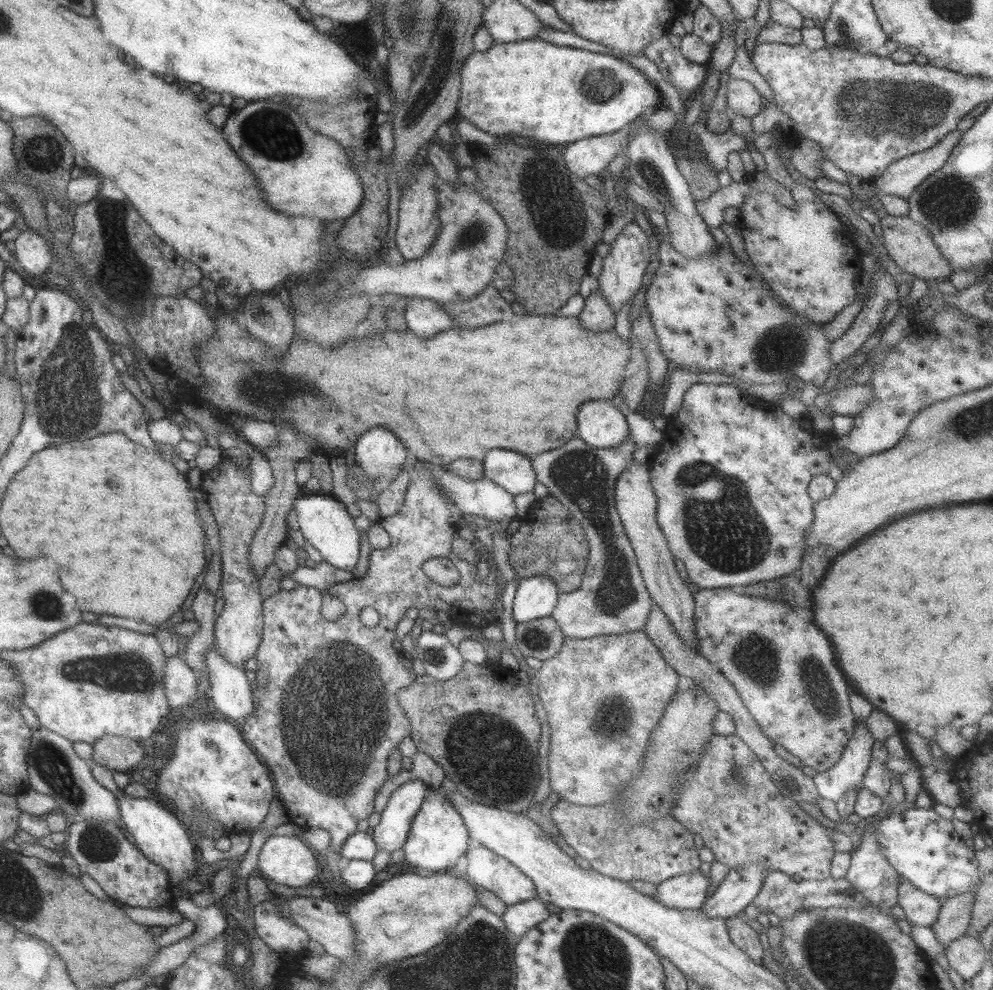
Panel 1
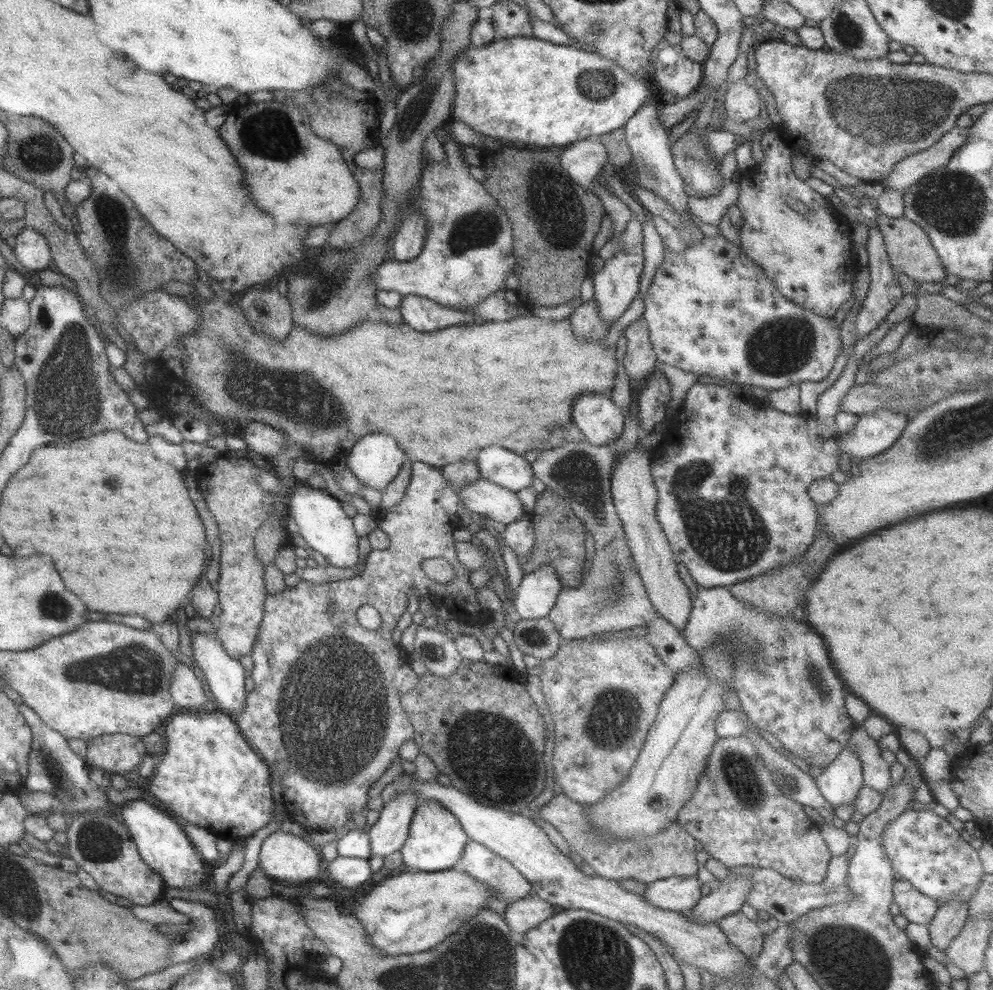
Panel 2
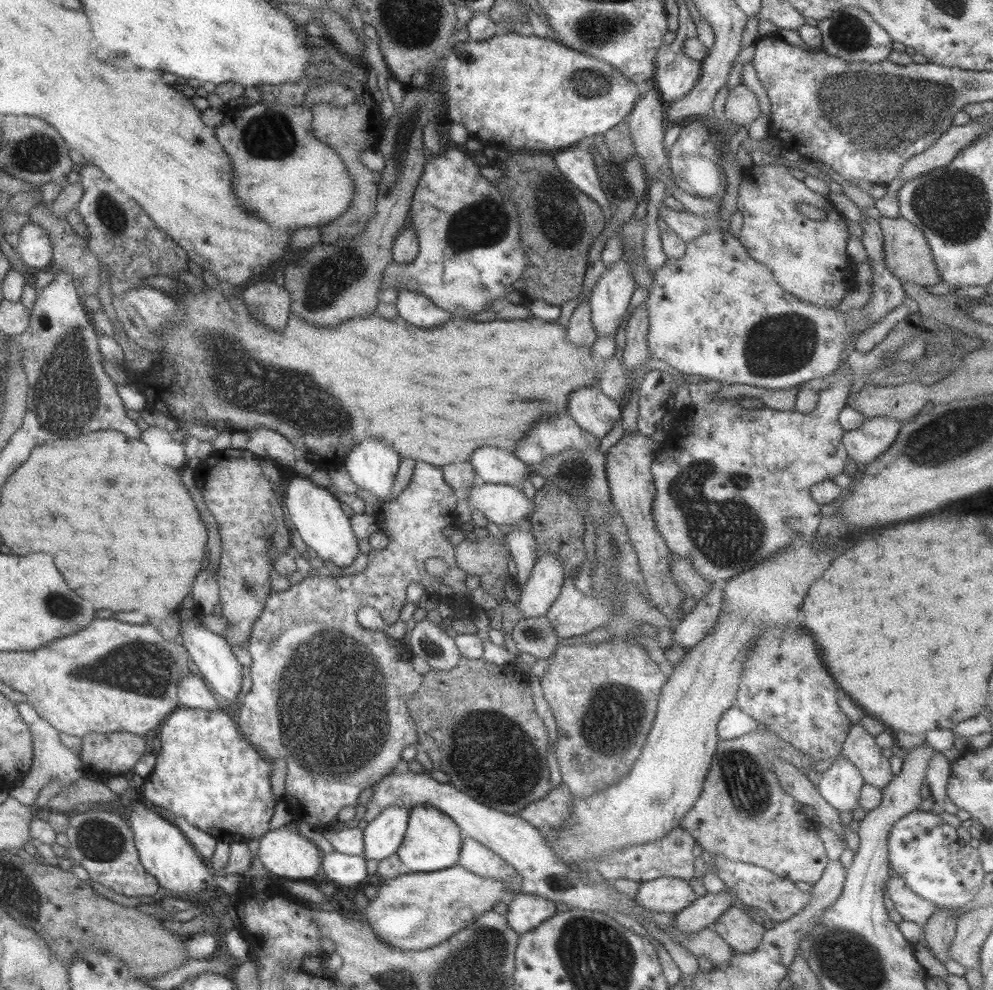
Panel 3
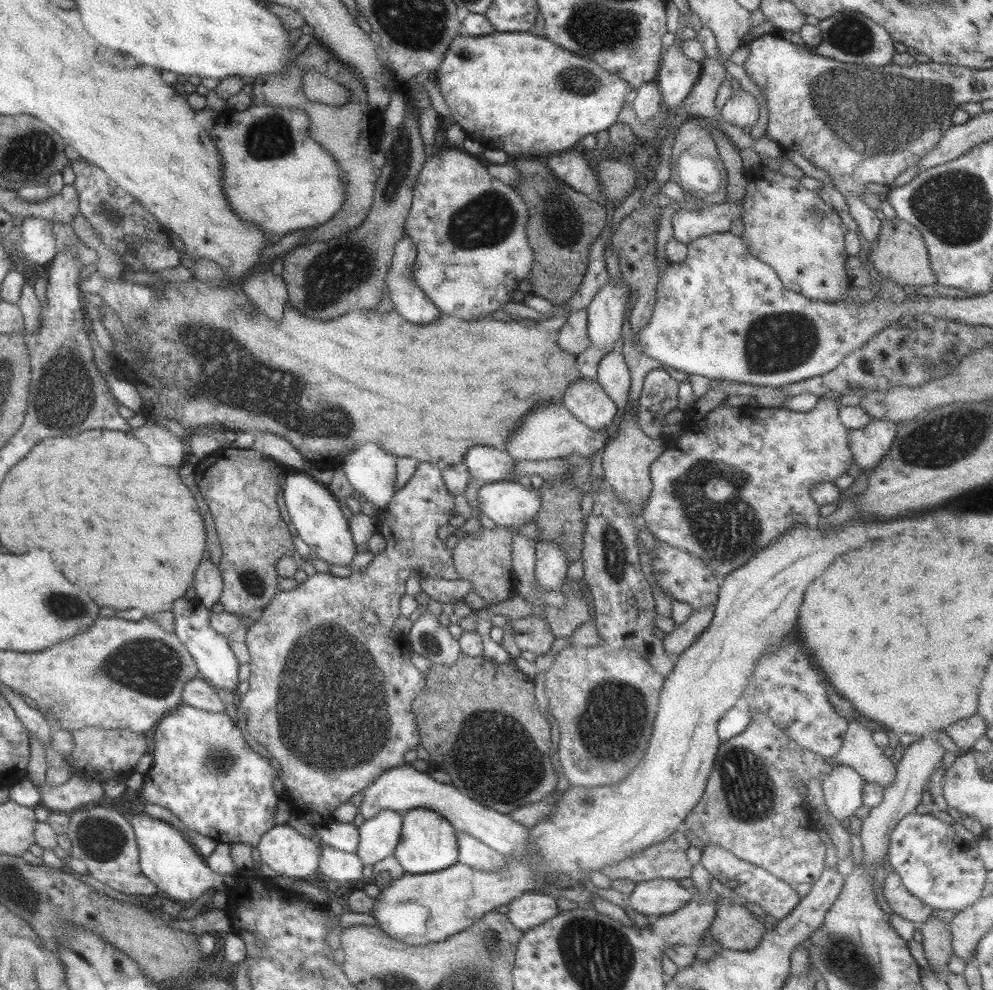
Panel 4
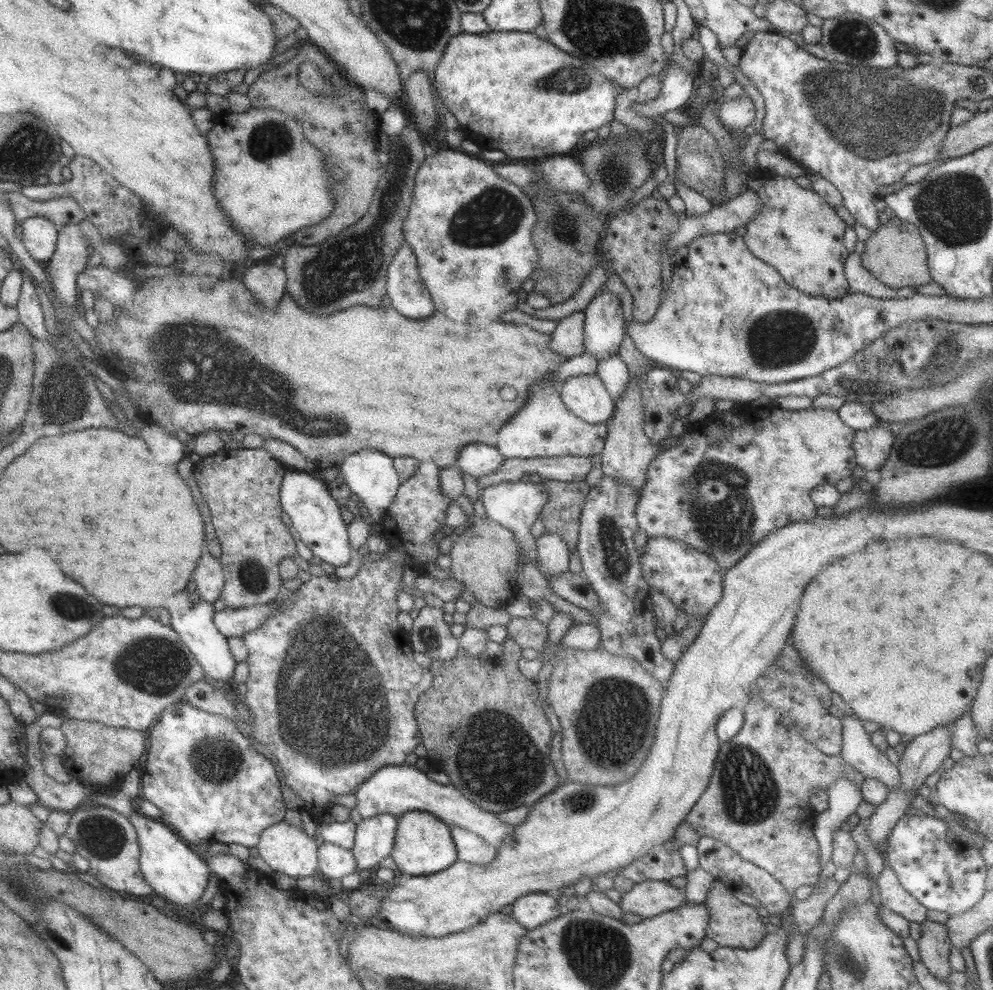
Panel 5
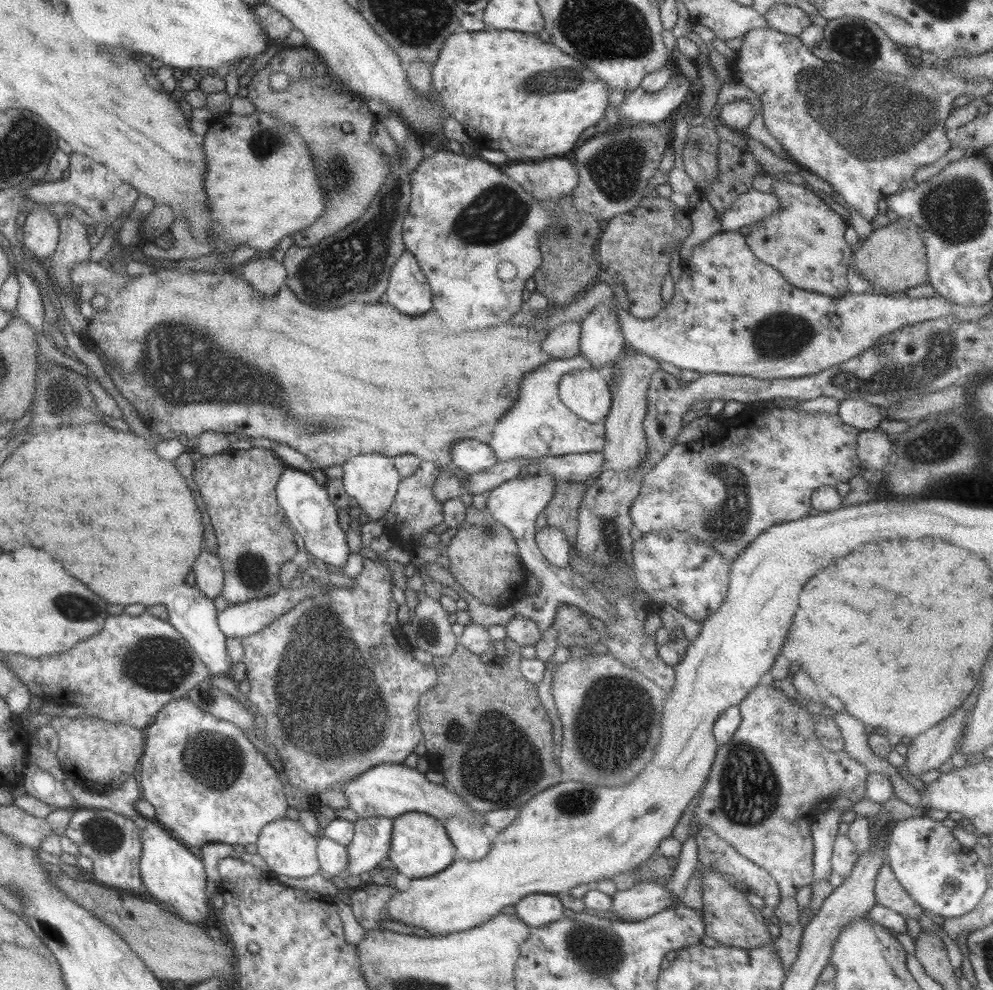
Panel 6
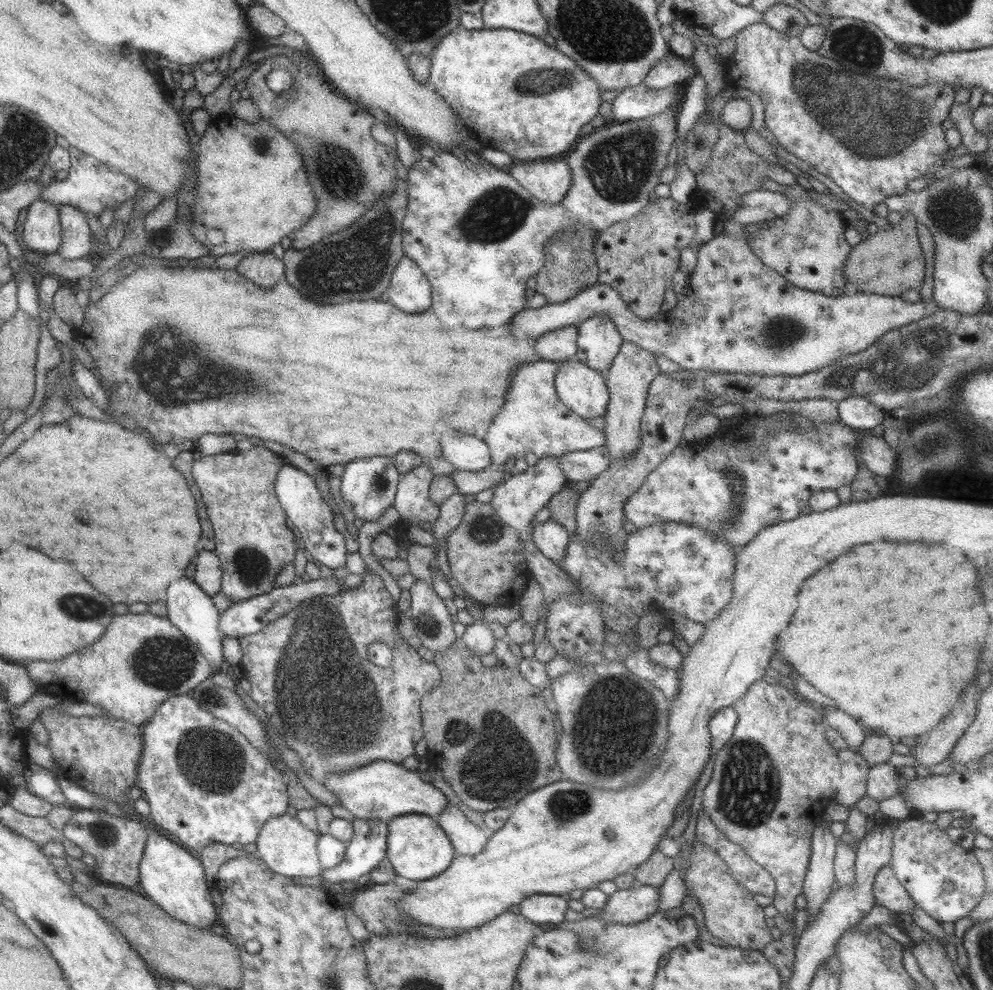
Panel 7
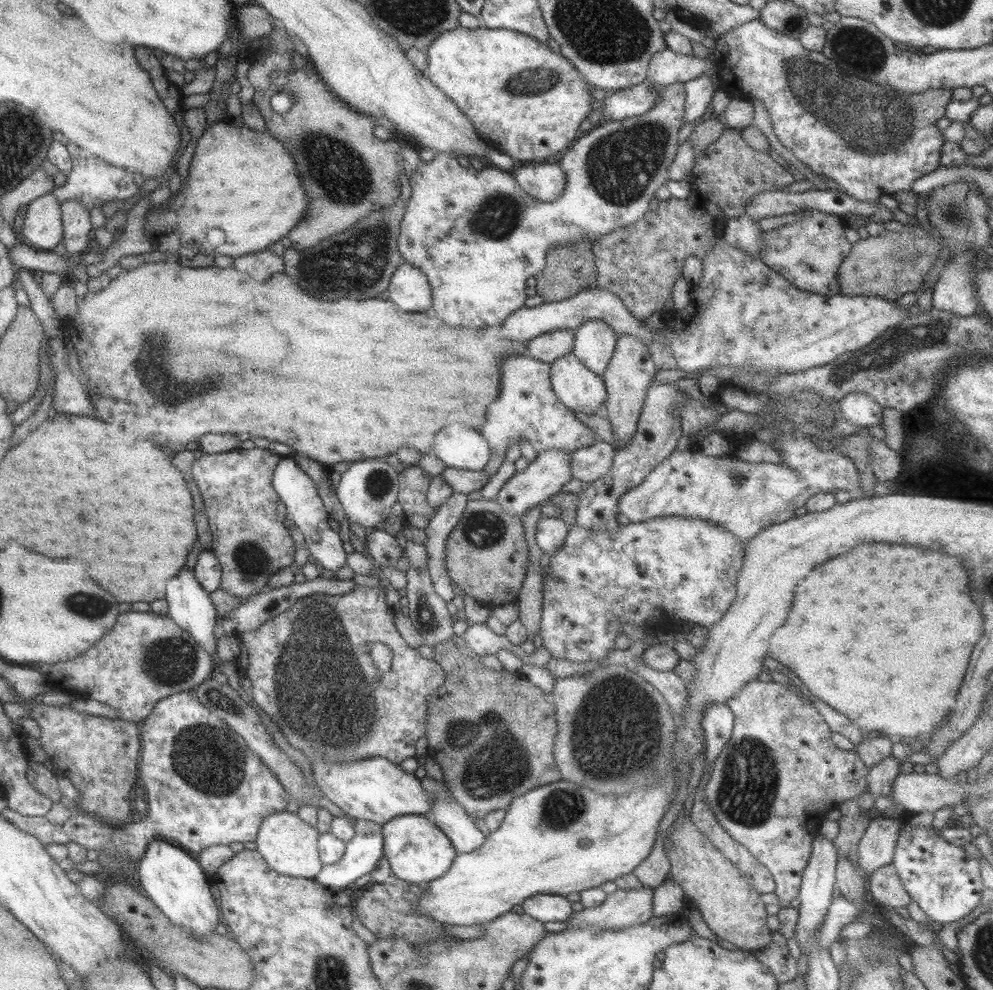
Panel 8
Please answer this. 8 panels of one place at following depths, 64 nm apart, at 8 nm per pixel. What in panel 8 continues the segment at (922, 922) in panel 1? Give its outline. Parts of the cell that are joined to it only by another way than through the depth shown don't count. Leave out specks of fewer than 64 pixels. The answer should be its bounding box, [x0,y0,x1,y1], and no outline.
[866,863,911,908]

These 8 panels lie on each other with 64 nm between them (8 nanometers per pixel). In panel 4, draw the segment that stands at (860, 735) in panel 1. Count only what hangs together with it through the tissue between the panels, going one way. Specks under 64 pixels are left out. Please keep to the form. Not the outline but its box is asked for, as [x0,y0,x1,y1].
[821,766,862,822]

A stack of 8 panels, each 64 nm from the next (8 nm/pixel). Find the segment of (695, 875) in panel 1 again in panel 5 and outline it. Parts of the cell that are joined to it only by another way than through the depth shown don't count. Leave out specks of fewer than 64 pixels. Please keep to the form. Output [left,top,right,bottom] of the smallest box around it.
[617,881,685,919]

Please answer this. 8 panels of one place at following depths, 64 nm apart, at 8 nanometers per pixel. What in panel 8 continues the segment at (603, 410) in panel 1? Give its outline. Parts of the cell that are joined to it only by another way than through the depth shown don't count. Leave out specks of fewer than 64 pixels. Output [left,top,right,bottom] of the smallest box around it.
[548,352,606,416]

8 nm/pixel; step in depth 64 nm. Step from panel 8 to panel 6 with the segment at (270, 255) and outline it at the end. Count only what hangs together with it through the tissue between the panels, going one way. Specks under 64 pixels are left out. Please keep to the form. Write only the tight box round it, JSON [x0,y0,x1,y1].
[241,256,286,298]

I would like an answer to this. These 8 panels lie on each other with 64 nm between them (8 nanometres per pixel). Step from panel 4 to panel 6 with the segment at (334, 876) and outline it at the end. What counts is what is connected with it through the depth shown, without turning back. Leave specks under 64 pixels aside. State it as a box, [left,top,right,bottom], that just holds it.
[316,835,348,878]

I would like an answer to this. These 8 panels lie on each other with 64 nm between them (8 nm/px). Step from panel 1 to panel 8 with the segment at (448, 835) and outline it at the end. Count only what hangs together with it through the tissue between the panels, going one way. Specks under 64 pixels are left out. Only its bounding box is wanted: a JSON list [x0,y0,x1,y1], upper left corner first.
[381,814,457,885]

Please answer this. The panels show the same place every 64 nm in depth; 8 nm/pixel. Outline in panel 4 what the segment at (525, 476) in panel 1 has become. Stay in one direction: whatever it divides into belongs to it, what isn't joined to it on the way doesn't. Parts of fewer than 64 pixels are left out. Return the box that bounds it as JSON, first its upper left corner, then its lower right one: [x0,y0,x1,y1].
[462,446,514,484]

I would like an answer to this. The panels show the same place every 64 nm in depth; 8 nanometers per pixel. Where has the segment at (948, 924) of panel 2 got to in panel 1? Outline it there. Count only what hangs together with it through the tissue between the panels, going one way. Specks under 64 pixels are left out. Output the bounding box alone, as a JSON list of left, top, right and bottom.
[928,886,977,947]

